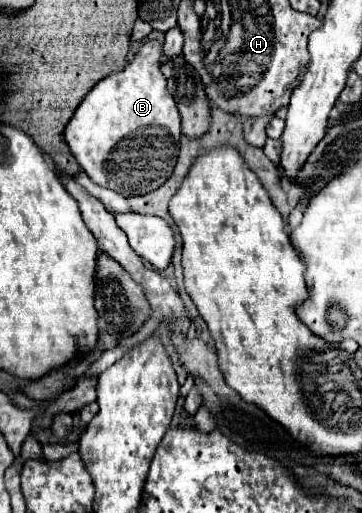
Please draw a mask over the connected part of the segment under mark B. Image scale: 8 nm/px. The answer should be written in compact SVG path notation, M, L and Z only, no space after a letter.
M146 40L122 72L100 80L88 92L66 126L66 142L82 170L124 198L162 186L178 158L180 114L160 72L160 58L162 44Z

